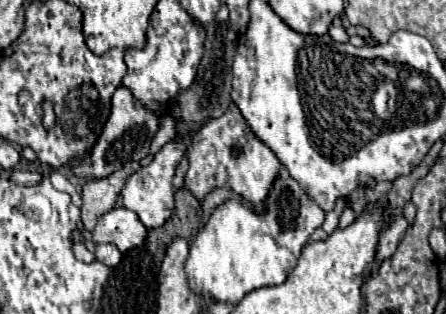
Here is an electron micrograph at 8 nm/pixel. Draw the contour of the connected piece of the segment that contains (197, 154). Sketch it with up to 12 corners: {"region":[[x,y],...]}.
{"region":[[234,103],[188,149],[196,199],[230,187],[252,205],[280,169]]}

